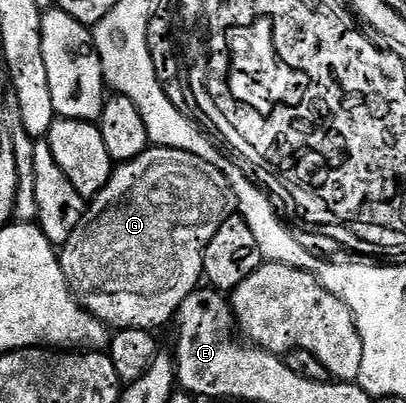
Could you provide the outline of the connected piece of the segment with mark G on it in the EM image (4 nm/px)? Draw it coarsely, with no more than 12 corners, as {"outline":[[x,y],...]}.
{"outline":[[119,163],[60,248],[115,329],[177,317],[235,215],[215,164]]}

